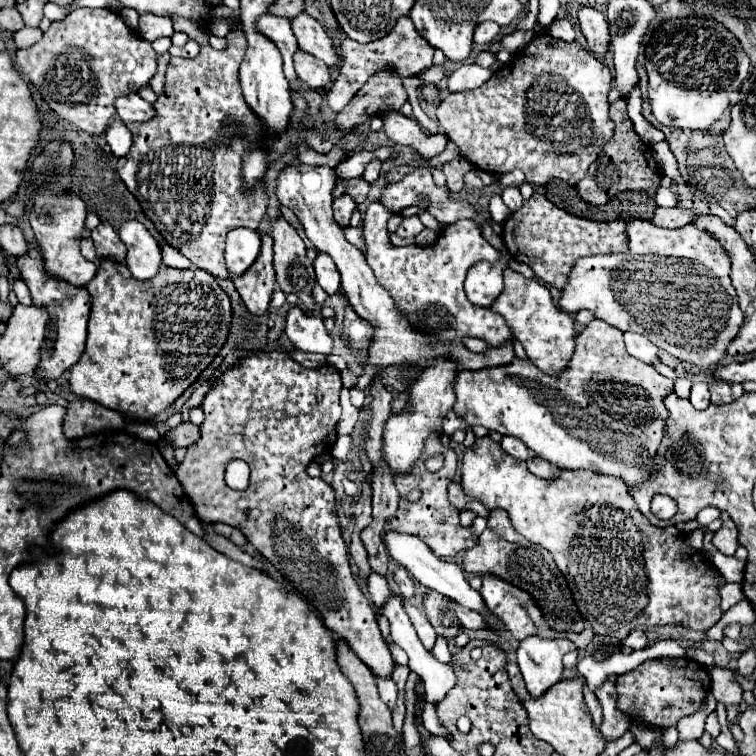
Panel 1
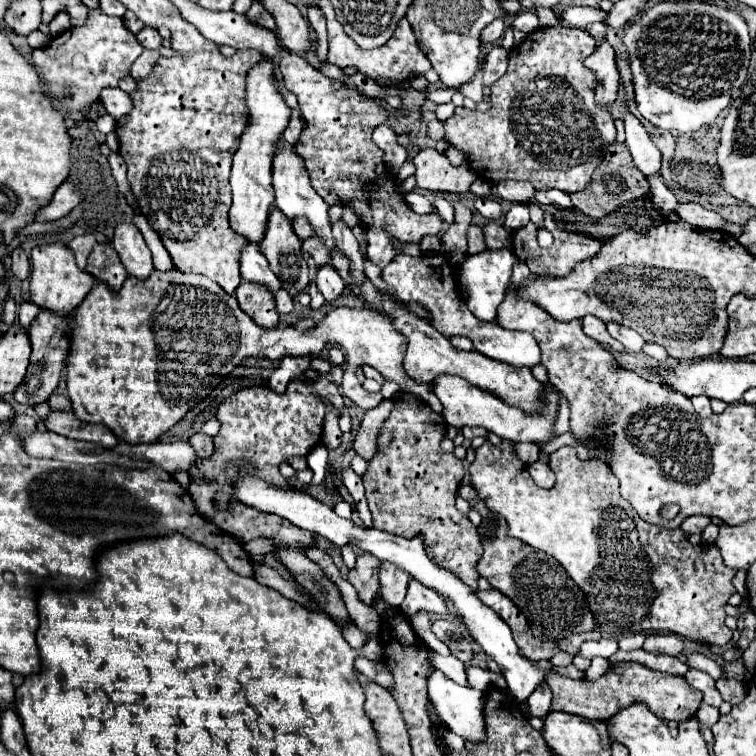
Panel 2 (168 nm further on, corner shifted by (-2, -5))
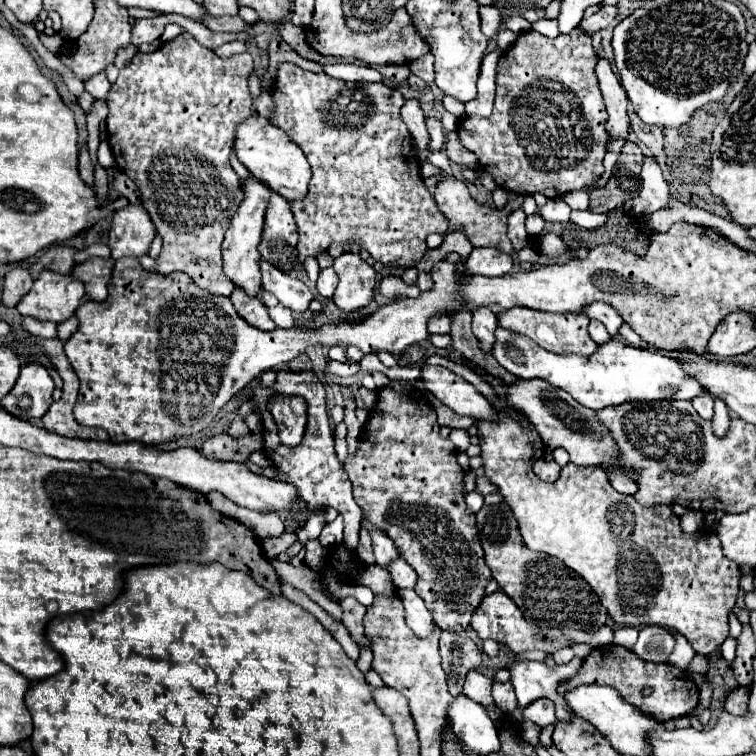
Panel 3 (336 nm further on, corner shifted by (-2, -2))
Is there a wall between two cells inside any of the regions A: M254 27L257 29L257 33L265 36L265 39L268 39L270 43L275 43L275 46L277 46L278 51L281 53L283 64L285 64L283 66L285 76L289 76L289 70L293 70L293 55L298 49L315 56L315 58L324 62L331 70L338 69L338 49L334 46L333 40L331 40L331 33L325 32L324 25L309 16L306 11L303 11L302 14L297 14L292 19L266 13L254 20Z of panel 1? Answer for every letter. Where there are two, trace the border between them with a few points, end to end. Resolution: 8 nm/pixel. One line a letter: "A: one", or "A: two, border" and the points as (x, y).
A: two, border (290, 19), (292, 33), (298, 48)

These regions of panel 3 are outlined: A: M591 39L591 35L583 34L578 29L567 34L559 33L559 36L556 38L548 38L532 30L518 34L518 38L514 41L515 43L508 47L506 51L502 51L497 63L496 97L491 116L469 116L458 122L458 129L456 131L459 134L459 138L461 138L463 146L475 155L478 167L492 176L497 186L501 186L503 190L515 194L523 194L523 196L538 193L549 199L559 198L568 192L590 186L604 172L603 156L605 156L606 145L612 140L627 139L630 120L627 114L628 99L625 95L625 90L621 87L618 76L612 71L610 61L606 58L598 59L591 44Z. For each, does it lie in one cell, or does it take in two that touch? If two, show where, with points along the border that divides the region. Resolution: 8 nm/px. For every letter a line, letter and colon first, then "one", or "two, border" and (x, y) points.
A: two, border (598, 59), (595, 66), (595, 77), (607, 114), (605, 128), (606, 140), (608, 142)

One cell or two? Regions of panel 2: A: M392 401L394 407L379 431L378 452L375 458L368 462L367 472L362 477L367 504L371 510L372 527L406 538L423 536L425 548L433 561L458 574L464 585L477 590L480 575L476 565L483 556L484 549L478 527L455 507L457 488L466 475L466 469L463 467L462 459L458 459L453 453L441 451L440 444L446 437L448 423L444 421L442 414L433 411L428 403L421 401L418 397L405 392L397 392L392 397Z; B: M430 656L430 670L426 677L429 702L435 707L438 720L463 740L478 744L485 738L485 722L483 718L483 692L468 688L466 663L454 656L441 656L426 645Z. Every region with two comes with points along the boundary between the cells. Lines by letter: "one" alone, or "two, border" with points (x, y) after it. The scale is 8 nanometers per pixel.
A: one
B: two, border (431, 665), (439, 668), (459, 684), (467, 686)

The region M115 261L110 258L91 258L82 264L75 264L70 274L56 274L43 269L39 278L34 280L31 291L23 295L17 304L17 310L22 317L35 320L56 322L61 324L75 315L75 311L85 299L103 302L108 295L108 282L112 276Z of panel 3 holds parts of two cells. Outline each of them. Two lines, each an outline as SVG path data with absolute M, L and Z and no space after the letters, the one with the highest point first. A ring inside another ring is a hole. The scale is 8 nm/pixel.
M92 257L82 264L75 264L70 276L85 285L86 299L103 302L108 295L108 282L114 265L115 261L111 257Z
M43 269L39 278L34 280L31 291L23 295L23 299L16 307L22 317L61 324L75 315L75 311L85 299L85 285L82 282L72 278L70 274L56 274L51 270Z

